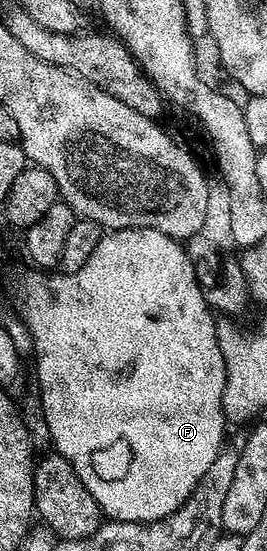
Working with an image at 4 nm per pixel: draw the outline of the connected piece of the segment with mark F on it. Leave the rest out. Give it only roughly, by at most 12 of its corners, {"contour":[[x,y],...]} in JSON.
{"contour":[[107,231],[70,270],[94,360],[36,361],[48,439],[151,524],[224,447],[189,251]]}

